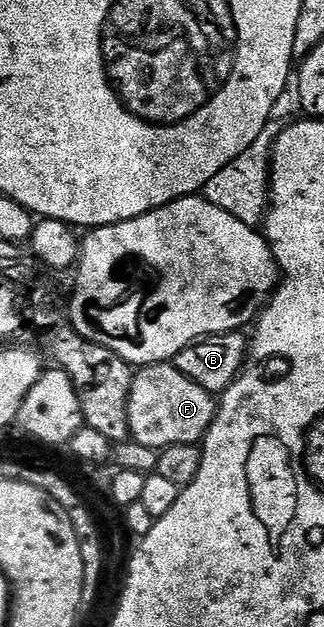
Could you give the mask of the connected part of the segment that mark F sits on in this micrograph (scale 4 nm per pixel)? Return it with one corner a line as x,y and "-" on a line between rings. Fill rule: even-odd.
175,363
150,364
132,377
128,395
128,430
131,439
163,450
179,444
200,444
216,417
218,404
213,393
202,390
198,382
186,378

